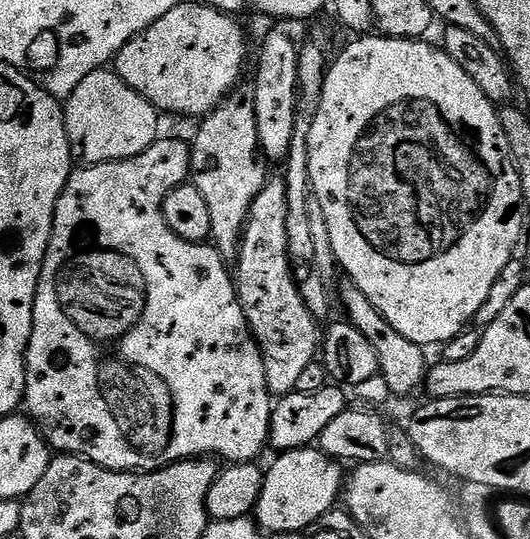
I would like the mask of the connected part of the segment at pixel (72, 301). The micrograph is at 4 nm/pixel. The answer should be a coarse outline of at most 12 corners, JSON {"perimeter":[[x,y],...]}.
{"perimeter":[[170,137],[56,203],[24,409],[154,473],[270,444],[228,262]]}

